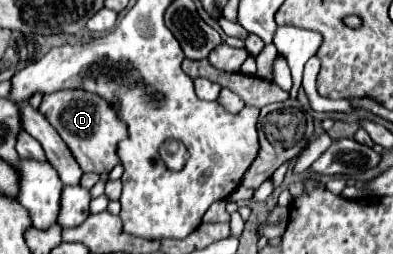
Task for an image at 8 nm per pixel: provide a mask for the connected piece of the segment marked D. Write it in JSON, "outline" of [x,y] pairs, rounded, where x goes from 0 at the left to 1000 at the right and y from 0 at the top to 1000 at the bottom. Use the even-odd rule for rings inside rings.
{"outline":[[[160,350],[109,374],[99,437],[140,500],[155,547],[176,571],[211,681],[257,689],[257,681],[277,681],[293,650],[303,650],[298,571],[308,547],[328,531],[323,531],[323,492],[308,476],[298,429],[277,398],[216,350]]]}

